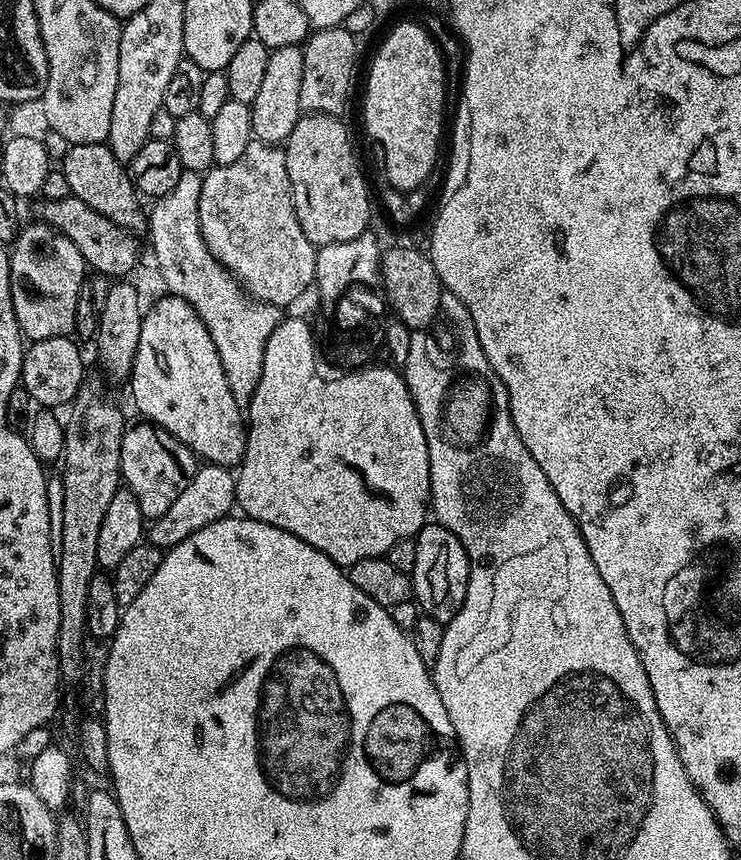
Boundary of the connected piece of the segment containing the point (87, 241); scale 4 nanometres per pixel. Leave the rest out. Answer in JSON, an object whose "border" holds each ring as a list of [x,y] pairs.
{"border":[[[77,196],[50,200],[41,205],[39,219],[66,234],[66,238],[70,238],[70,242],[78,246],[85,265],[93,273],[109,278],[124,278],[127,277],[124,275],[139,262],[140,248],[132,237],[135,235],[129,229],[119,228],[114,222],[110,222],[110,218],[98,214],[98,210],[90,210],[90,206],[86,206],[86,202],[82,202]]]}

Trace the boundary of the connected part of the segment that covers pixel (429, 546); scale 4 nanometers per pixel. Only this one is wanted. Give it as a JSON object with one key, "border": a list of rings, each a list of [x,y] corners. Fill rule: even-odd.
{"border":[[[435,522],[425,523],[416,533],[418,559],[414,561],[412,571],[412,595],[423,615],[434,618],[440,624],[449,624],[462,610],[468,585],[468,555],[462,542],[450,530]]]}

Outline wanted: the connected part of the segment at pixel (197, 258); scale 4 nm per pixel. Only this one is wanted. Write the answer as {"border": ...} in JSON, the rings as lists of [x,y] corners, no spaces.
{"border":[[[183,172],[178,178],[178,186],[170,190],[170,194],[155,197],[152,213],[146,216],[146,229],[152,239],[152,256],[156,259],[156,268],[164,279],[169,293],[186,302],[202,318],[206,330],[210,330],[210,338],[214,338],[214,350],[218,350],[218,358],[222,358],[222,370],[226,370],[226,382],[234,394],[234,398],[246,402],[252,391],[258,386],[258,378],[262,374],[262,354],[266,350],[266,342],[270,334],[274,334],[282,319],[281,309],[275,304],[263,304],[253,300],[244,291],[241,281],[228,269],[222,267],[210,254],[206,242],[202,238],[200,219],[198,218],[198,198],[202,194],[202,176],[199,172]]]}

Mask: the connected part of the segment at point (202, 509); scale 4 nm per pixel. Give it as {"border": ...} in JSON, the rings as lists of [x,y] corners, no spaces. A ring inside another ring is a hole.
{"border":[[[205,463],[197,467],[196,477],[178,494],[174,506],[162,514],[162,518],[151,521],[146,528],[147,543],[155,548],[167,550],[173,548],[178,542],[190,538],[202,526],[210,526],[210,522],[218,522],[223,516],[233,511],[236,503],[236,478],[229,469],[223,468],[220,464]]]}

